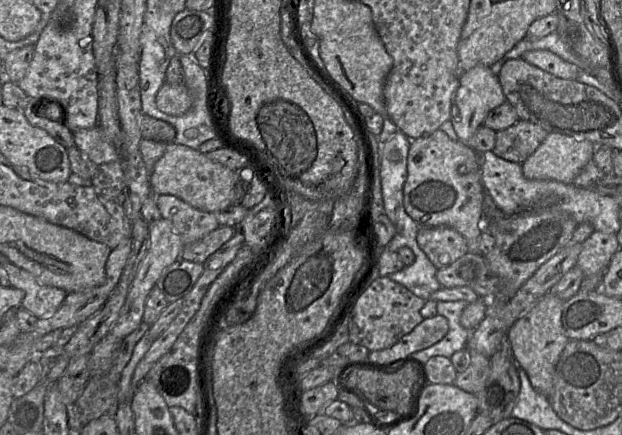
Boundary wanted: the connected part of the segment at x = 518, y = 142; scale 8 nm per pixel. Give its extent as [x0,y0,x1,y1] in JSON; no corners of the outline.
[492,119,548,164]

